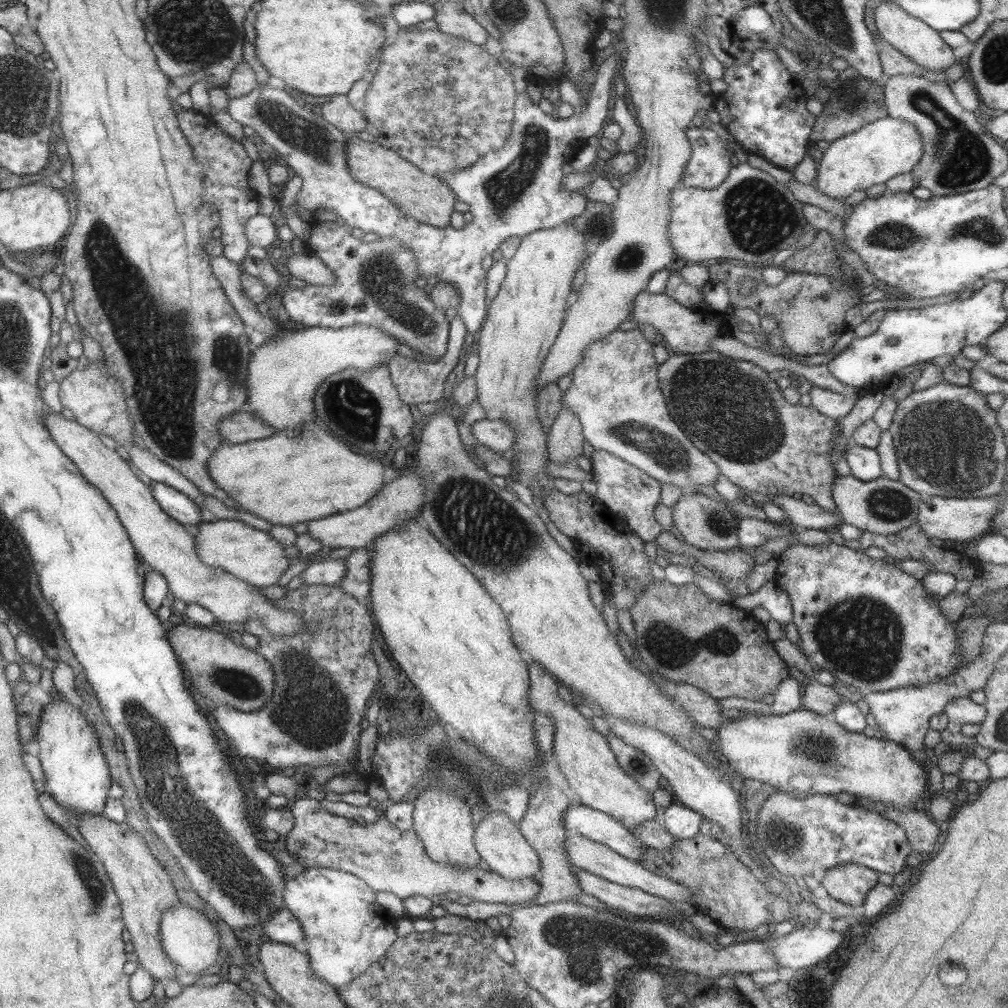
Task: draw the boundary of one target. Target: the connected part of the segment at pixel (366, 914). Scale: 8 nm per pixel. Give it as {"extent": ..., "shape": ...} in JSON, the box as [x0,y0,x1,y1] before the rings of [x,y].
{"extent":[281,867,396,990],"shape":[[[304,867],[295,878],[284,882],[281,898],[284,907],[297,917],[302,930],[302,940],[307,944],[304,951],[309,959],[313,975],[329,984],[335,990],[346,986],[353,978],[367,970],[367,967],[381,959],[385,951],[396,941],[395,918],[387,910],[379,908],[376,892],[356,876],[332,868]]]}

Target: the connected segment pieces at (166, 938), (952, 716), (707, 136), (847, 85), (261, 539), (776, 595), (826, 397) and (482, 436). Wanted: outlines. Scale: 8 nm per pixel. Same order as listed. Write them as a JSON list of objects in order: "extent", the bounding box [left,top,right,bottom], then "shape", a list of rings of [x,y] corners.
[{"extent":[158,901,223,975],"shape":[[[177,901],[160,914],[158,935],[165,956],[174,964],[177,974],[199,975],[216,964],[217,952],[223,951],[217,929],[195,907]]]},{"extent":[942,696,986,733],"shape":[[[968,696],[946,702],[942,712],[947,716],[945,733],[959,732],[963,724],[980,723],[986,715],[984,705],[975,704]]]},{"extent":[678,126,741,190],"shape":[[[689,126],[685,129],[691,146],[691,158],[685,164],[678,186],[691,186],[701,190],[711,190],[719,186],[732,168],[730,157],[741,149],[740,144],[730,134],[728,146],[707,126]]]},{"extent":[810,74,887,143],"shape":[[[859,74],[855,78],[846,79],[839,88],[831,90],[831,96],[826,103],[823,105],[820,115],[814,120],[813,130],[810,134],[811,141],[825,140],[830,143],[842,138],[843,135],[855,132],[863,125],[887,116],[882,84],[871,83]]]},{"extent":[190,519,292,587],"shape":[[[205,519],[199,526],[190,529],[190,532],[193,534],[195,552],[203,565],[221,569],[235,579],[255,587],[275,584],[279,576],[285,572],[285,568],[292,563],[283,553],[283,546],[275,543],[267,532],[255,530],[237,520],[207,521]]]},{"extent":[731,579,792,625],"shape":[[[773,579],[765,582],[755,592],[735,596],[731,604],[745,611],[761,606],[767,610],[773,620],[784,622],[786,625],[792,622],[792,606],[789,597]]]},{"extent":[807,385,859,419],"shape":[[[813,385],[807,391],[810,398],[810,406],[815,408],[817,412],[827,418],[840,419],[848,413],[848,410],[853,406],[853,403],[859,398],[859,394],[856,393],[856,398],[841,395],[835,392],[831,392],[828,389],[823,389]]]},{"extent":[470,417,514,453],"shape":[[[502,417],[474,421],[470,432],[479,444],[493,452],[501,453],[512,448],[514,428],[508,420],[502,420]]]}]

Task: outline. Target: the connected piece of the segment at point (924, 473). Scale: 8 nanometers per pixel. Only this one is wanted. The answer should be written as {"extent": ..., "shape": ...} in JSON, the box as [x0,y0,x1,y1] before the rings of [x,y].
{"extent":[888,380,1007,498],"shape":[[[943,380],[923,390],[912,390],[896,402],[888,431],[892,434],[897,455],[899,481],[917,495],[981,498],[1002,494],[1001,482],[1007,453],[1004,434],[996,421],[996,411],[985,401],[985,394],[977,392],[970,385],[957,386]]]}

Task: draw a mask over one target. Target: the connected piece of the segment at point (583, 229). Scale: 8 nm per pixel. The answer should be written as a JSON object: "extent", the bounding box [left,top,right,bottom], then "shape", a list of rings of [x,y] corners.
{"extent":[567,202,613,254],"shape":[[[590,202],[588,208],[579,215],[567,219],[584,238],[584,252],[590,254],[613,232],[612,206],[602,202]]]}

